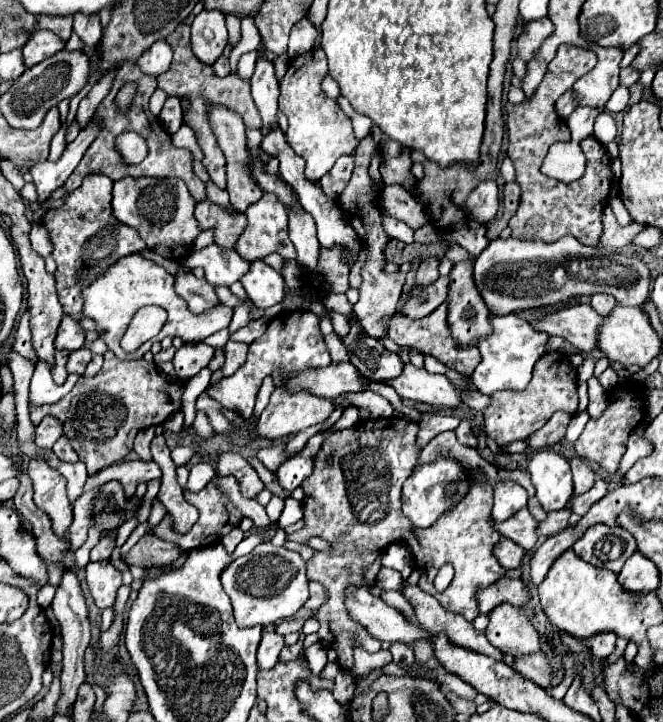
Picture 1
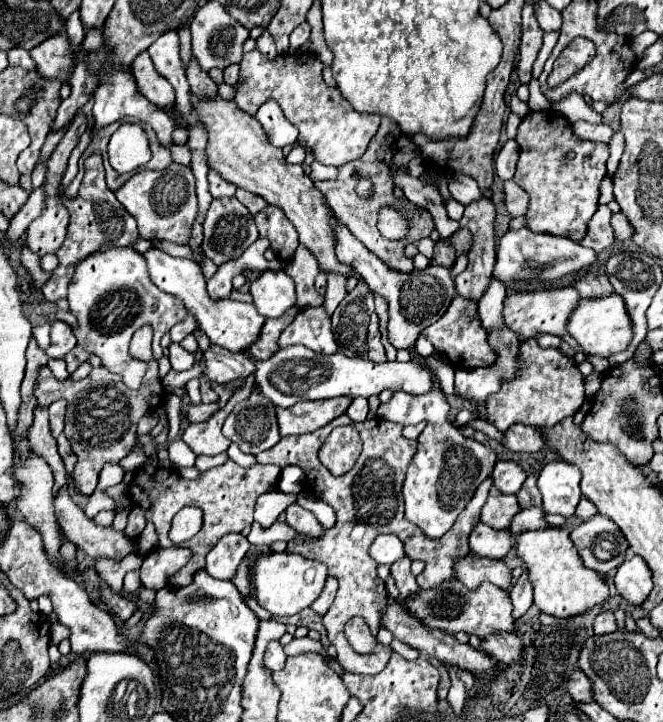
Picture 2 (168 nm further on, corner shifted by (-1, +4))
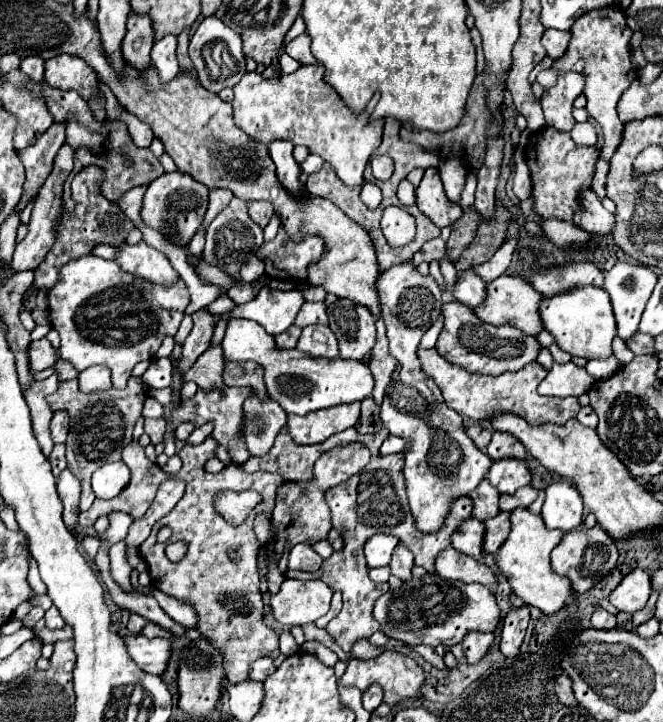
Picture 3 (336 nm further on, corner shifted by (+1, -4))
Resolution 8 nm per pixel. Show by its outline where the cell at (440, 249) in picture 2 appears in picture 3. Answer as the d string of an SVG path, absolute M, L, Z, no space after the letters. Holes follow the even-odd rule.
M471 207L469 211L465 211L451 227L451 237L447 241L447 257L451 257L451 261L457 261L463 253L463 249L469 247L469 243L475 237L477 227L481 225L483 217Z

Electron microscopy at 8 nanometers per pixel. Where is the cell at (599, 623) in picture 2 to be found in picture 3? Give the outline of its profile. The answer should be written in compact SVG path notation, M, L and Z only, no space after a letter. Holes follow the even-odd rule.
M597 607L593 617L591 617L591 627L595 629L615 629L617 627L617 617L603 607Z

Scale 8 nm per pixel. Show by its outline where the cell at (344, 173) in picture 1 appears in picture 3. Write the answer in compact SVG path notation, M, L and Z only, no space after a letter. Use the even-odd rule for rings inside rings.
M309 155L309 157L301 163L301 169L303 169L303 173L307 173L307 175L319 171L319 167L323 167L323 159L319 159L317 155Z

